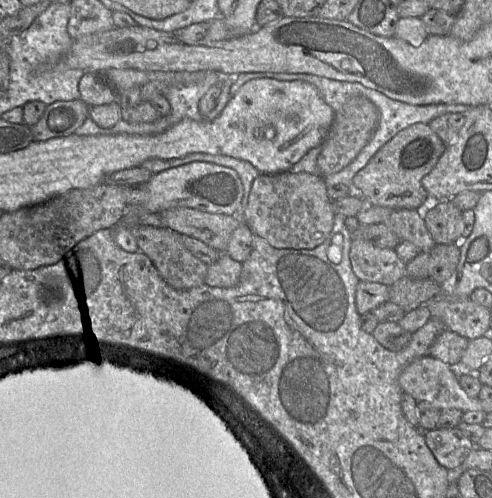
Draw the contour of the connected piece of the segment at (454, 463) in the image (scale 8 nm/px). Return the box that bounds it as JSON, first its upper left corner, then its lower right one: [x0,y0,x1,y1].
[424,427,476,470]

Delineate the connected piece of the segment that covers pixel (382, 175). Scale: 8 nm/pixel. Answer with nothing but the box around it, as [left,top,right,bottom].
[352,124,446,210]

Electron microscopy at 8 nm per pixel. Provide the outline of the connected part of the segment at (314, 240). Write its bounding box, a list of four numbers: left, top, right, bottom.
[244,171,334,249]

